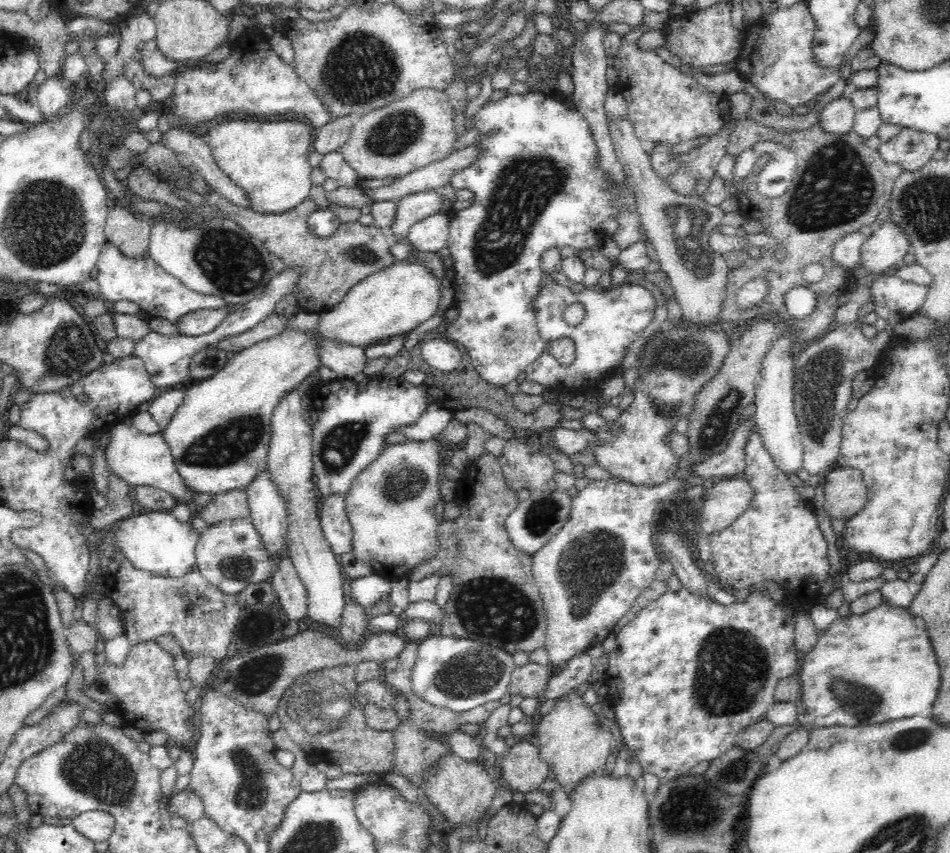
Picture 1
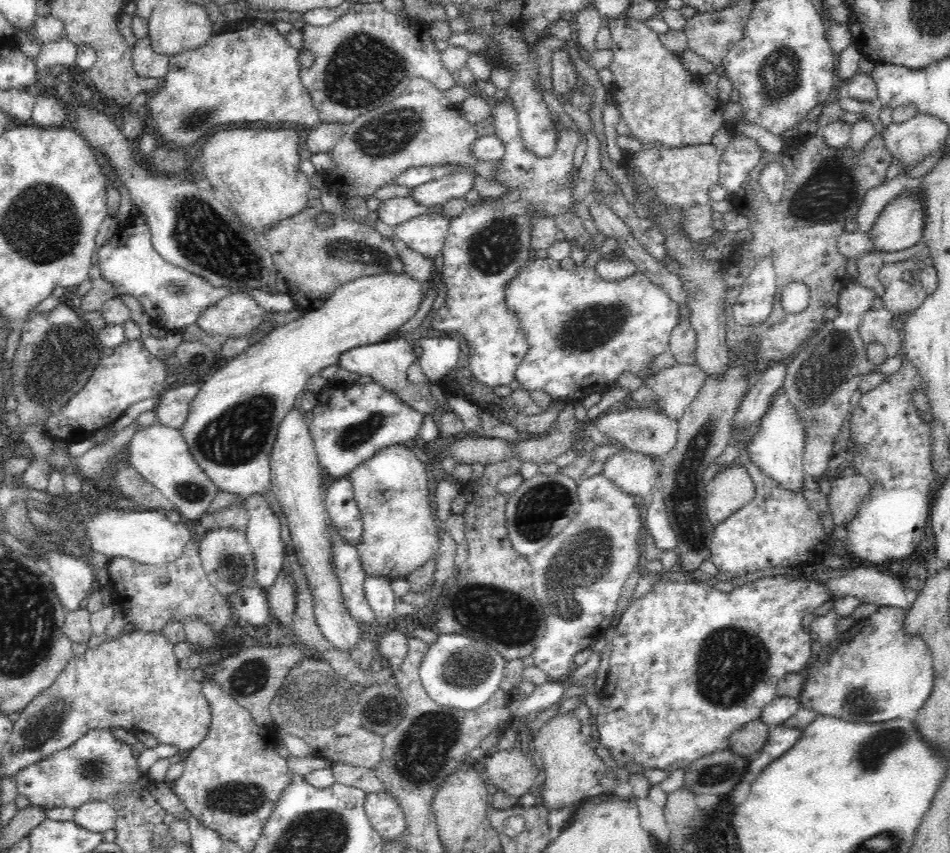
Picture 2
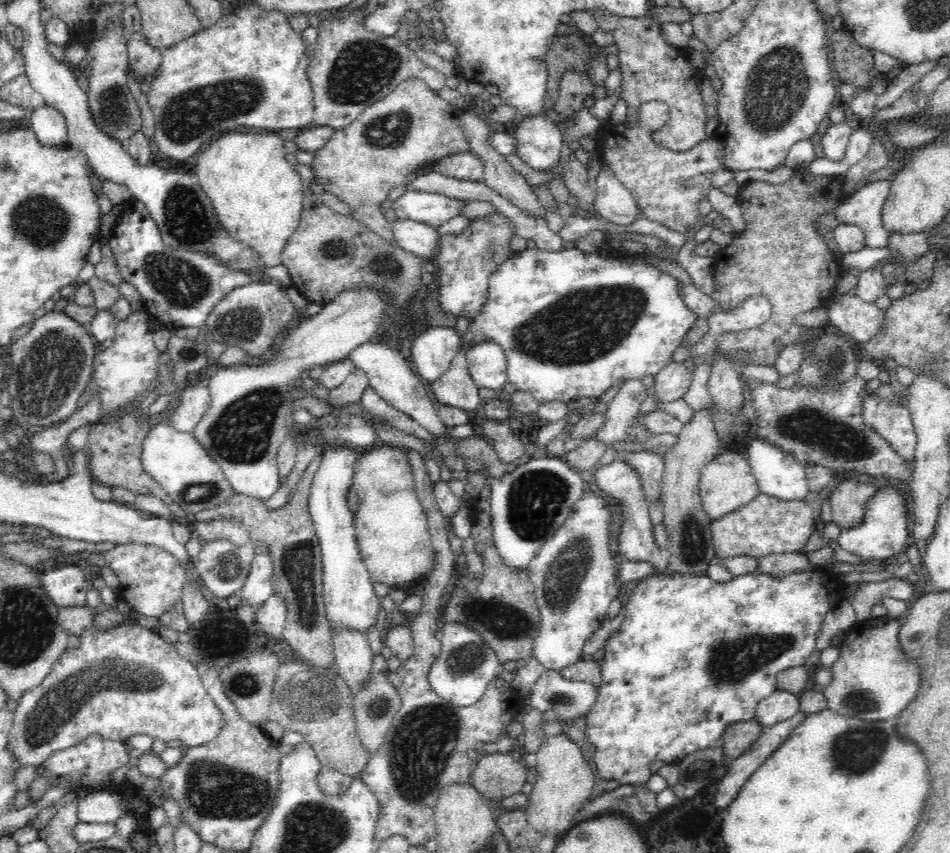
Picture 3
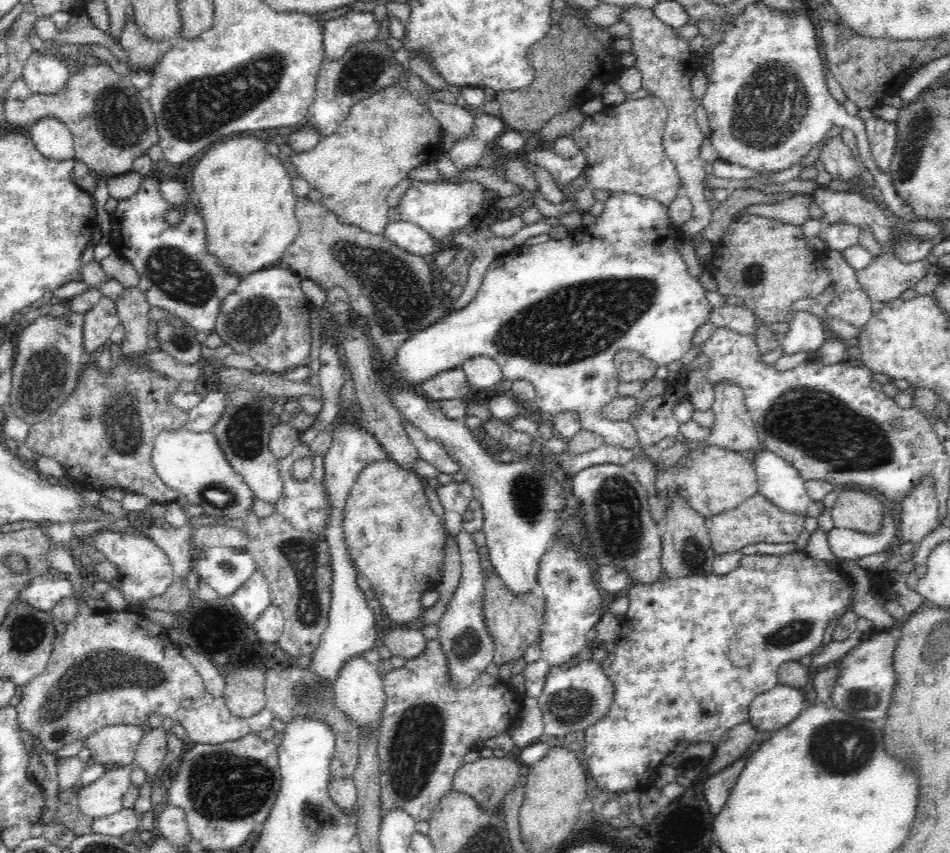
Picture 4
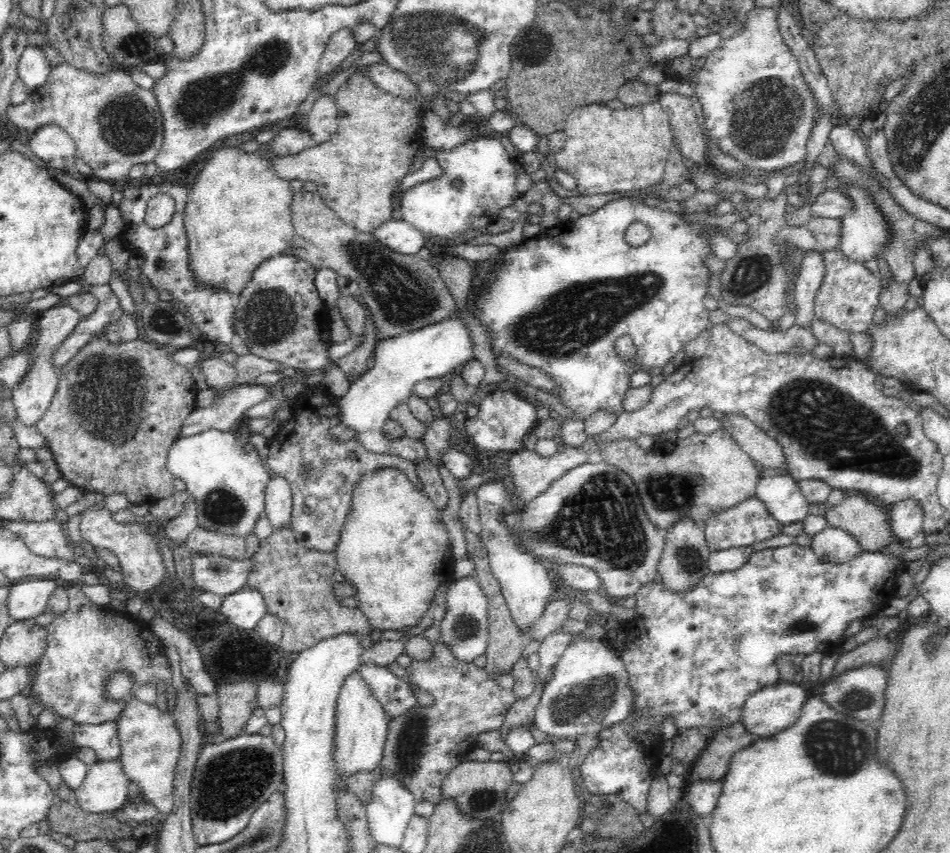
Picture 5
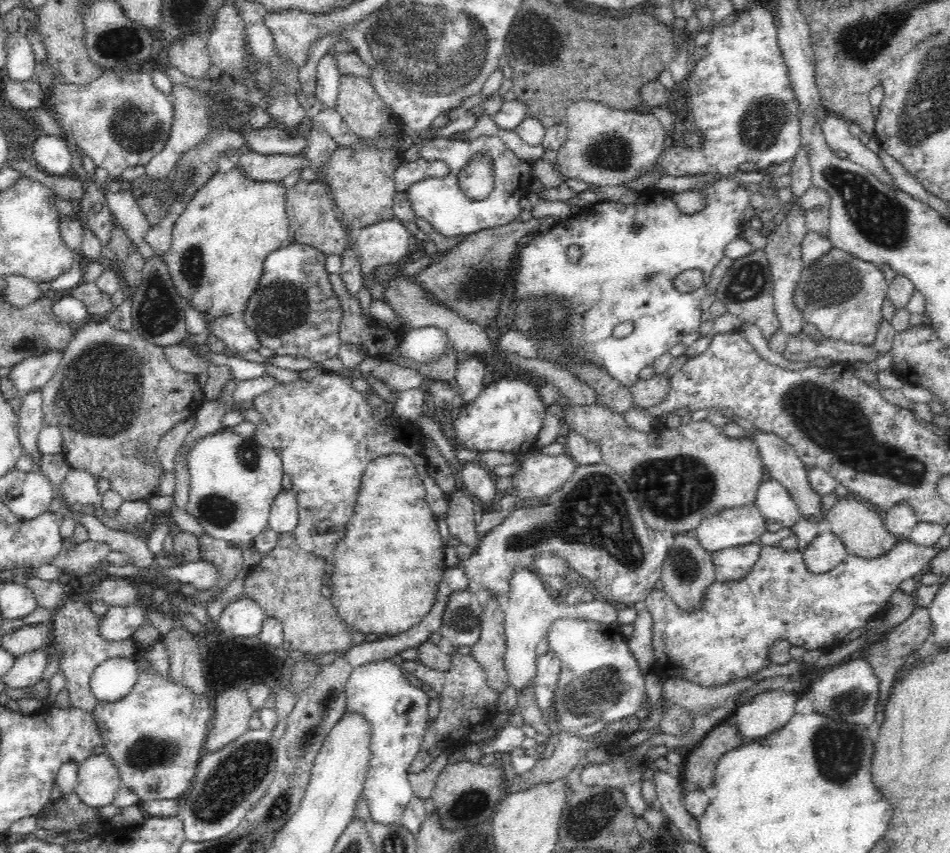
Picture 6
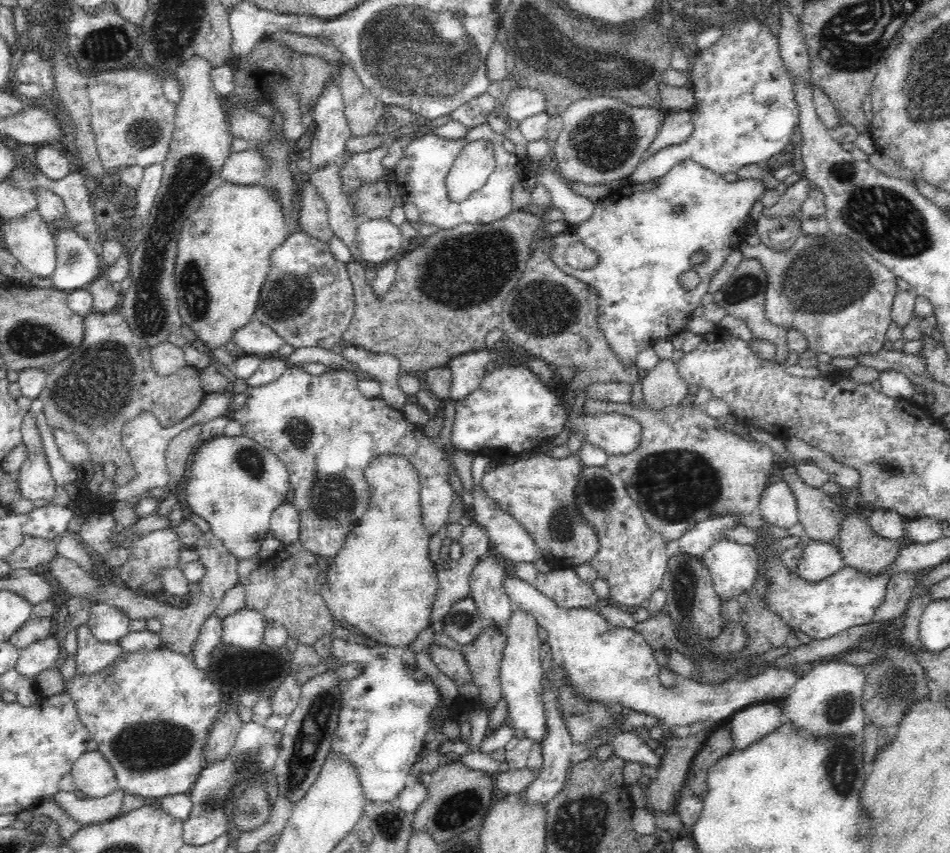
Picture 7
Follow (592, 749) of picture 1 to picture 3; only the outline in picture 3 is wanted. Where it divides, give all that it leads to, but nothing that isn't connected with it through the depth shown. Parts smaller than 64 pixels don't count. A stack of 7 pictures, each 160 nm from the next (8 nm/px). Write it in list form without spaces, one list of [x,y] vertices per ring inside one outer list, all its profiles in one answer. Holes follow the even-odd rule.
[[[565,732],[559,736],[547,736],[546,742],[536,752],[538,759],[538,780],[533,784],[532,794],[528,794],[526,820],[539,834],[556,832],[566,834],[571,828],[572,818],[583,808],[594,788],[594,768],[584,759],[579,745]]]

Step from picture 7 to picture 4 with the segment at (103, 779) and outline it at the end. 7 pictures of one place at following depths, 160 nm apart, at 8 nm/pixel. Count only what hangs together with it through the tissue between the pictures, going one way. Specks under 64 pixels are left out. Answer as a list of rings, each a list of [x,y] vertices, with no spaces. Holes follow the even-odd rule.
[[[136,765],[107,769],[102,778],[79,789],[77,803],[84,816],[102,818],[122,809],[122,796],[132,784],[131,772]]]

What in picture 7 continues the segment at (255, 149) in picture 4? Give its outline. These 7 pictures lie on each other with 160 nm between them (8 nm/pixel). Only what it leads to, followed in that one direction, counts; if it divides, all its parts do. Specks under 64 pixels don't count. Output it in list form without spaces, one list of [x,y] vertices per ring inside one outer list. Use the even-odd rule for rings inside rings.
[[[223,183],[217,191],[214,191],[212,195],[208,195],[200,208],[185,220],[182,227],[181,238],[177,242],[178,256],[174,275],[177,286],[179,313],[182,317],[183,324],[192,326],[194,332],[198,334],[198,338],[200,338],[202,342],[206,342],[208,346],[212,346],[212,348],[220,348],[220,346],[224,346],[228,340],[232,341],[236,332],[252,320],[257,307],[258,297],[261,294],[266,277],[270,272],[270,258],[272,257],[273,250],[278,248],[278,246],[286,240],[288,235],[289,234],[286,233],[286,219],[284,219],[284,214],[282,214],[282,207],[280,207],[278,201],[276,201],[276,197],[272,197],[272,193],[261,185],[238,186]]]

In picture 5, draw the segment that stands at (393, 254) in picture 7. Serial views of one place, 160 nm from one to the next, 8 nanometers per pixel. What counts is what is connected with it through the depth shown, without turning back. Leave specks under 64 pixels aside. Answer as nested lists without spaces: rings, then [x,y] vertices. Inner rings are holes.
[[[390,219],[371,233],[378,242],[402,255],[425,254],[427,237],[423,232],[401,220]]]

